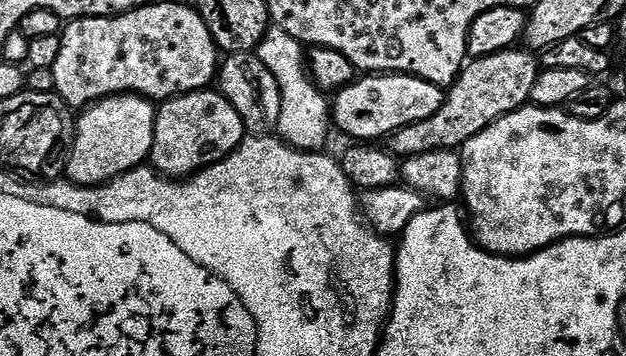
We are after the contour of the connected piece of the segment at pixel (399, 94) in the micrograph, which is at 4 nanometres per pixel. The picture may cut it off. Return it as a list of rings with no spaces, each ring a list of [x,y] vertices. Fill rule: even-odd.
[[[413,74],[362,76],[339,89],[332,98],[332,122],[350,140],[386,140],[400,128],[436,116],[446,99],[443,87]]]

